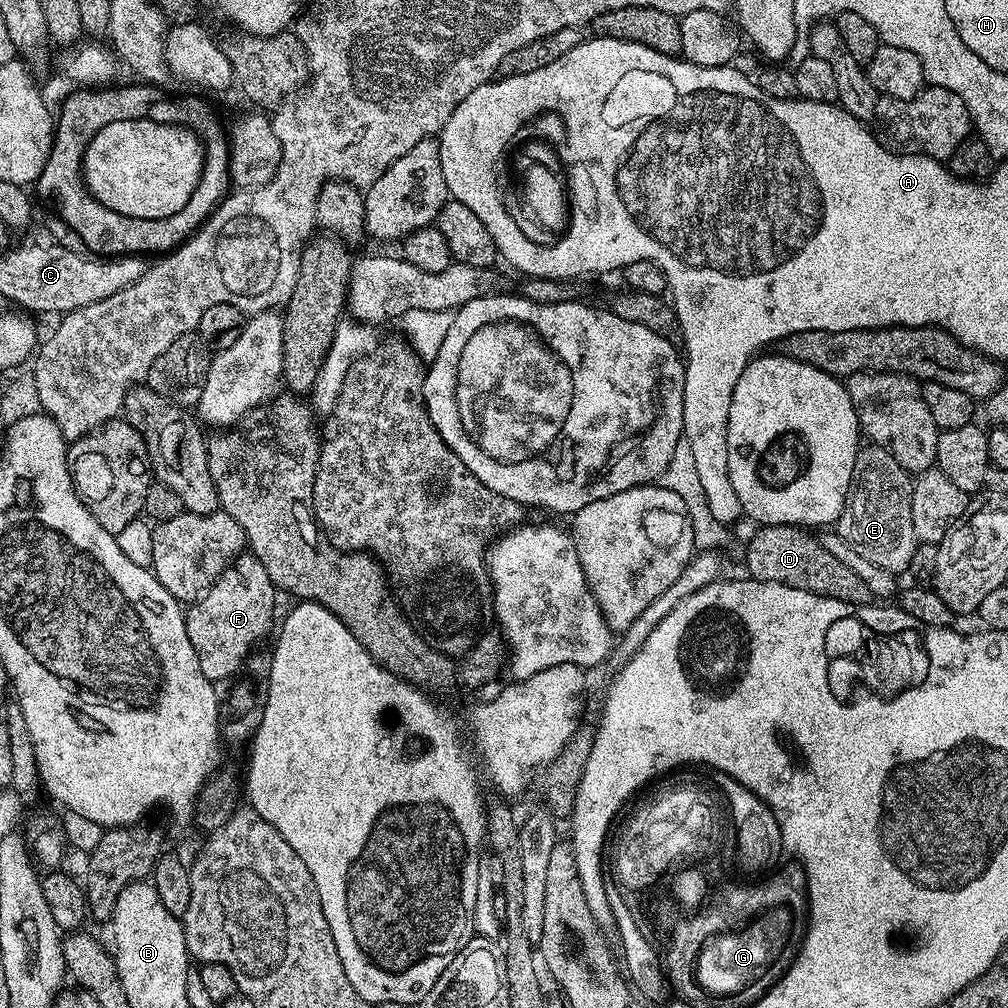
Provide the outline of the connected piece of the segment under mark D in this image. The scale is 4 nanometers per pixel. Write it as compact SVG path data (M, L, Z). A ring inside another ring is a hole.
M765 524L755 529L752 541L748 544L748 572L754 580L778 582L851 604L872 604L874 597L870 587L858 574L843 562L838 562L819 535L811 536L811 531L794 524Z

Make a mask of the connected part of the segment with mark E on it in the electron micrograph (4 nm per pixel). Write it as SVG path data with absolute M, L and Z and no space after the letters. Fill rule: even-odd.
M864 446L856 455L848 497L834 531L869 562L895 574L905 571L914 558L917 538L912 517L914 480L887 447Z

